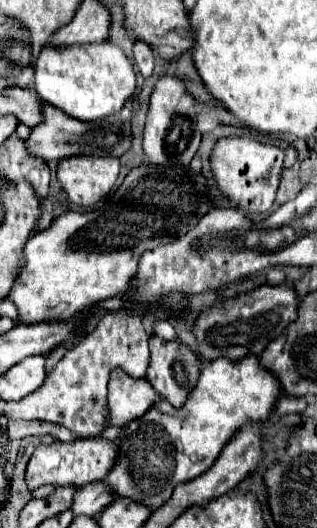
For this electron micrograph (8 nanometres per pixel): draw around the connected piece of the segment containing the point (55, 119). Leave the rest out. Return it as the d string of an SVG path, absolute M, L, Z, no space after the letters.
M43 103L43 121L31 129L31 135L25 139L29 155L39 157L43 161L61 161L63 157L73 155L97 155L97 157L119 157L131 145L131 123L113 115L113 119L105 119L105 123L77 123L77 119L69 119L69 115L57 111L57 107Z

